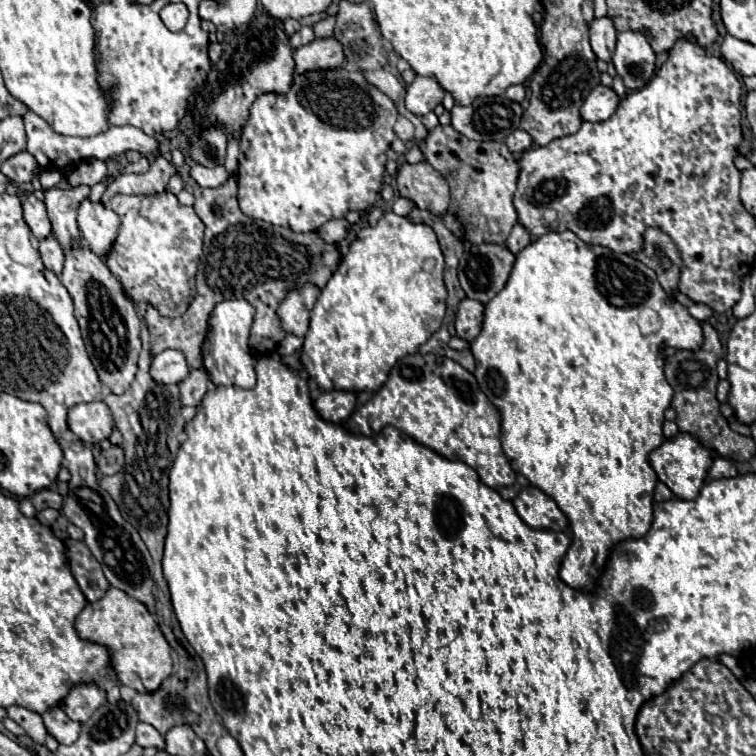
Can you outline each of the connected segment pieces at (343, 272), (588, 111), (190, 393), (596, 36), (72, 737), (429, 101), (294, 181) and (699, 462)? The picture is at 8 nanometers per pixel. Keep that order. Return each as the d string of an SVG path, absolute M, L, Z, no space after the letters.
M387 211L375 227L359 231L339 269L321 291L309 313L309 331L301 349L301 363L323 391L379 391L391 367L399 361L399 353L415 353L417 347L441 327L445 297L443 253L435 239L435 231L423 223L415 225Z
M597 85L589 97L585 99L585 103L579 109L579 115L583 121L591 121L591 123L599 123L609 119L615 113L615 107L619 105L619 97L615 95L613 89Z
M203 368L191 369L189 377L183 383L179 383L183 405L197 407L201 403L203 395L207 393L207 385L209 385L209 373Z
M603 17L603 19L595 19L591 23L591 49L593 53L597 55L597 59L609 63L611 57L613 57L613 51L615 51L615 37L617 37L617 31L613 27L613 23Z
M51 707L43 713L43 721L47 731L61 743L61 745L71 745L77 741L79 737L79 729L81 725L77 721L71 721L63 709L59 707Z
M415 77L415 81L407 87L405 107L413 115L421 117L421 115L427 115L429 111L433 111L433 107L441 103L443 95L445 93L435 83L435 79L431 79L431 77Z
M343 67L331 69L331 71L313 71L313 73L307 73L307 75L297 75L289 93L283 93L283 95L281 93L265 93L265 95L257 97L257 101L251 107L249 121L241 131L243 145L247 143L245 149L243 149L243 157L239 159L239 171L237 171L241 211L245 215L251 215L253 219L261 219L261 221L281 225L281 227L291 227L297 233L317 231L329 219L343 219L349 211L365 213L367 209L371 209L377 203L379 191L383 187L387 151L391 147L391 141L395 139L395 131L393 131L395 121L397 121L397 109L395 109L393 101L385 93L381 93L377 87L369 85L361 71L347 71Z
M677 433L675 437L665 439L655 451L651 451L649 459L659 481L663 481L673 491L673 495L677 495L679 499L695 499L699 495L707 479L707 471L713 463L711 451L697 437L689 433Z

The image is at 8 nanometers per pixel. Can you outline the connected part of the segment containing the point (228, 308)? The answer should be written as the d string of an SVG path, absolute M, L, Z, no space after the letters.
M231 299L223 301L215 307L209 319L209 333L203 345L203 367L211 373L211 381L215 387L237 385L241 389L255 387L255 357L249 353L249 329L253 323L255 309L247 301Z

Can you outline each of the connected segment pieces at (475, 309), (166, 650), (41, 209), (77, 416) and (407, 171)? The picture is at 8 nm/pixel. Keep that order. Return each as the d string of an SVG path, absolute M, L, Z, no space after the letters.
M463 299L463 303L459 303L455 319L457 335L465 341L473 341L481 331L481 323L483 323L483 305L473 299Z
M111 587L103 599L83 607L83 611L77 615L75 629L81 639L107 647L111 655L109 667L113 669L117 681L139 693L157 691L173 671L171 647L163 639L163 633L159 631L153 615L143 603L131 599L127 593L115 587Z
M31 193L27 197L27 201L23 203L23 215L25 215L25 221L29 225L29 229L33 231L33 235L41 241L41 239L47 239L51 235L51 221L47 217L47 211L45 211L45 203L43 199L39 199L35 193Z
M103 401L79 403L69 411L69 429L87 445L109 439L113 425L111 409Z
M403 163L397 173L397 191L401 197L415 203L433 215L443 215L449 205L449 187L445 179L427 163Z

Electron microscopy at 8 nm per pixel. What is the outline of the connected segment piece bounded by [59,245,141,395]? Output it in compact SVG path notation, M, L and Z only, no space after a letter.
M87 245L65 253L65 267L59 279L67 287L75 303L75 317L81 327L89 359L95 365L101 383L109 387L111 393L123 395L129 389L131 381L135 379L137 359L141 353L141 339L139 339L141 321L137 317L133 301L123 291L117 277Z

